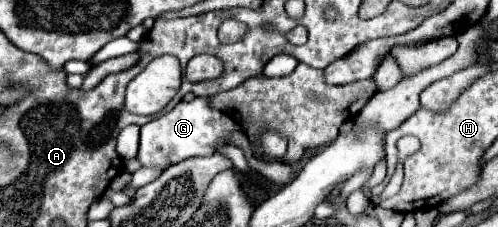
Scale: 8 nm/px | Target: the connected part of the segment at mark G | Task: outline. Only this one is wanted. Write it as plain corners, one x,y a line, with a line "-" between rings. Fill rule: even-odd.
194,98
192,102
182,100
168,114
160,116
160,118
154,118
152,122
148,122
148,124
144,124
140,128
140,150
136,154
136,160
140,164
142,164
142,160
148,162
148,164
142,164
142,166
162,162
156,168
166,170
168,166
178,164
178,162
182,162
186,158
214,154
214,150
216,150
216,146
220,142
234,144
230,136
238,128
240,126
238,126
238,122
234,118
230,118
228,114
224,114
220,110
210,108
206,98

